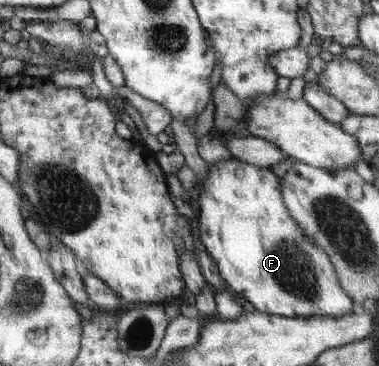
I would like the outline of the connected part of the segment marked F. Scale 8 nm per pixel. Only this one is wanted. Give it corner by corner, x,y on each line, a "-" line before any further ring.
225,159
211,163
208,168
207,176
202,182
203,193
199,196
199,214
197,214
196,224
199,226
199,240
205,246
208,255
215,260
221,278
227,282
228,286
237,292
237,295
244,297
253,304
259,312
266,312
268,315
286,316
286,317
312,317
312,316
327,316
327,317
342,317
347,314
354,313
354,300
341,286
337,273
334,269
334,263
330,260
326,249
322,249
314,243
311,237
305,236
300,229
299,223
290,215
290,210
287,209
286,202
282,198
282,181
273,170
269,167
260,167
251,163
243,162
237,159

